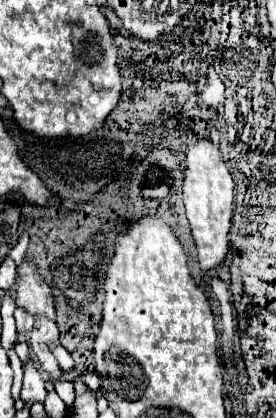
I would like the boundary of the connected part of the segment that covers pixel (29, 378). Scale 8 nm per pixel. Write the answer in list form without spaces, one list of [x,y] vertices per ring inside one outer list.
[[[28,358],[26,366],[24,366],[24,384],[22,384],[22,394],[20,398],[24,402],[44,402],[46,398],[46,388],[44,388],[44,378],[42,374],[36,370],[32,358]]]

